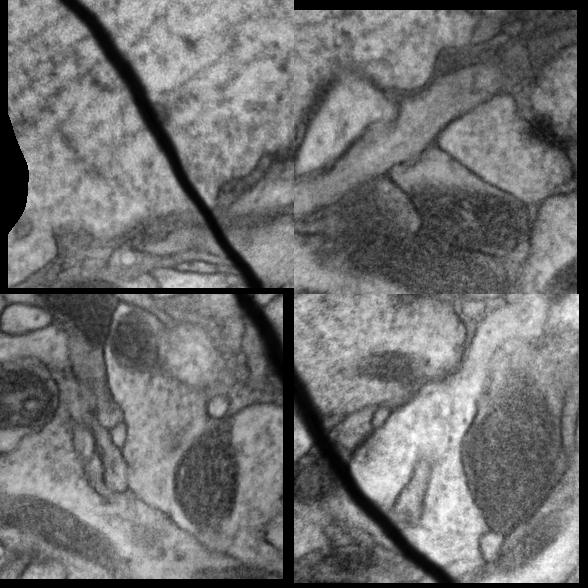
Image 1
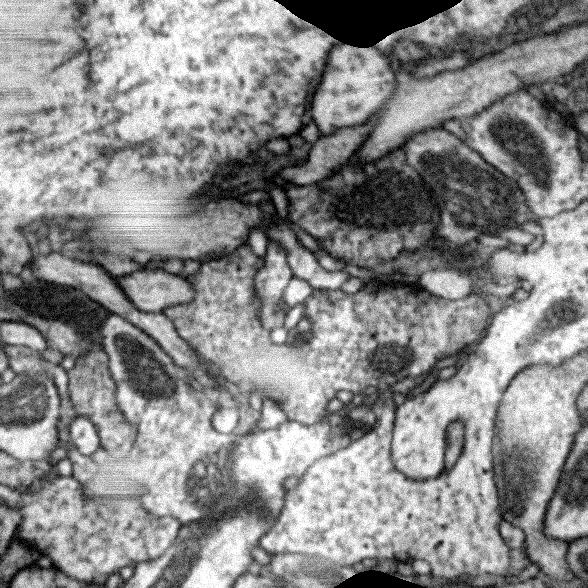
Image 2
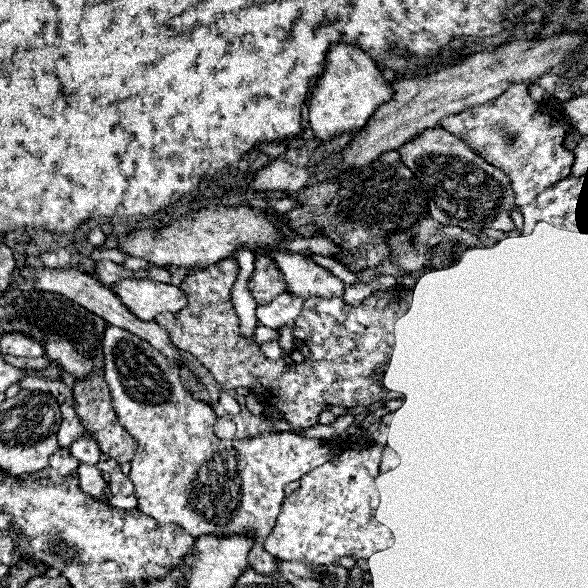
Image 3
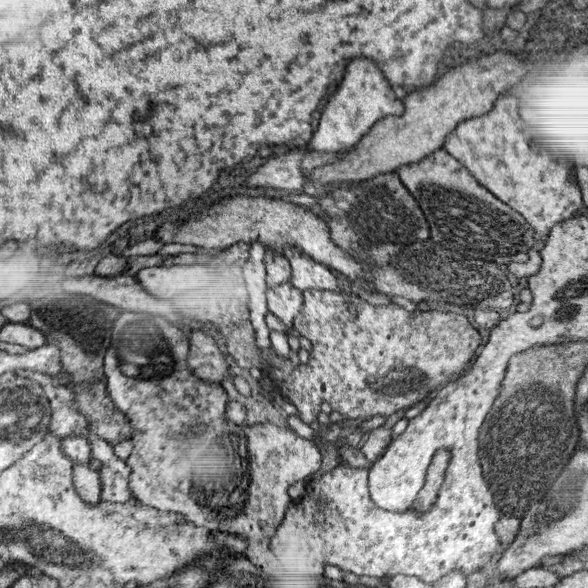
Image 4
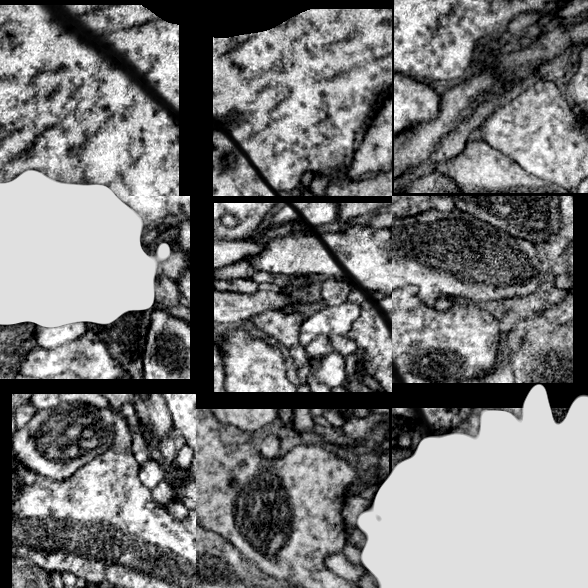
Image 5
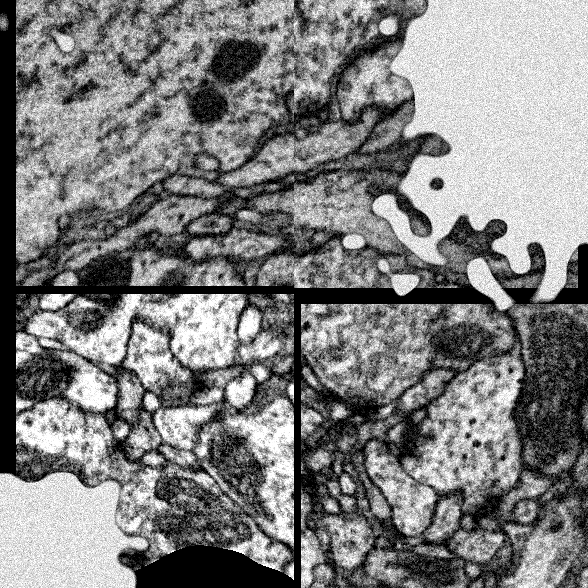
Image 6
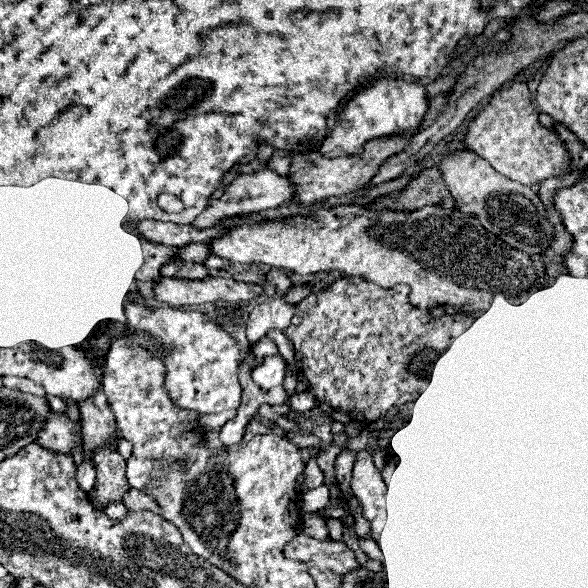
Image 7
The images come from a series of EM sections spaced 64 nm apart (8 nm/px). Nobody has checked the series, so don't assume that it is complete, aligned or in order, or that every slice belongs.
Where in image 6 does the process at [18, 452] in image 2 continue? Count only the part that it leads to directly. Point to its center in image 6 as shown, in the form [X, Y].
[29, 379]

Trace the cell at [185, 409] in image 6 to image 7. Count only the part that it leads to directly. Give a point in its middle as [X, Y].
[138, 471]

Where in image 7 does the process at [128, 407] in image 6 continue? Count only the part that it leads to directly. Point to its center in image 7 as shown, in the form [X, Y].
[98, 423]

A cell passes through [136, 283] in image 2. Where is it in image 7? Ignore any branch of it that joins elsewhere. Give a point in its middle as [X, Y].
[172, 292]

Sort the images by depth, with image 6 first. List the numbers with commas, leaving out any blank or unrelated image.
6, 7, 5, 1, 4, 3, 2

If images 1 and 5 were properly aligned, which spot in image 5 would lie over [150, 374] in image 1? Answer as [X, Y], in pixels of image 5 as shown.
[198, 416]

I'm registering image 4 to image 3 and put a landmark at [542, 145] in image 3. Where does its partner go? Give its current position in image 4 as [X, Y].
[546, 180]

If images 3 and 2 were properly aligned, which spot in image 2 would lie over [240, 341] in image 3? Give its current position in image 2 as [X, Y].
[246, 335]

